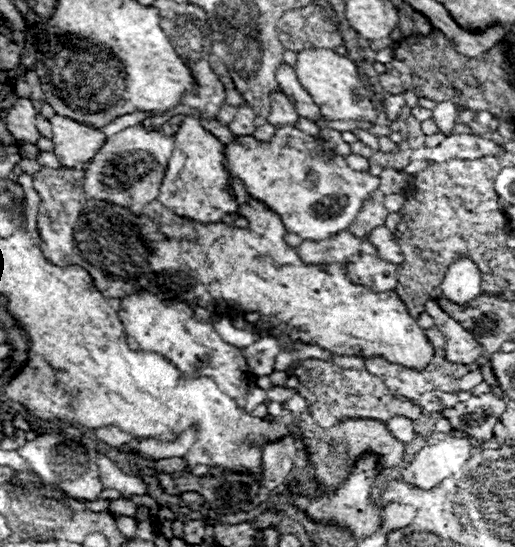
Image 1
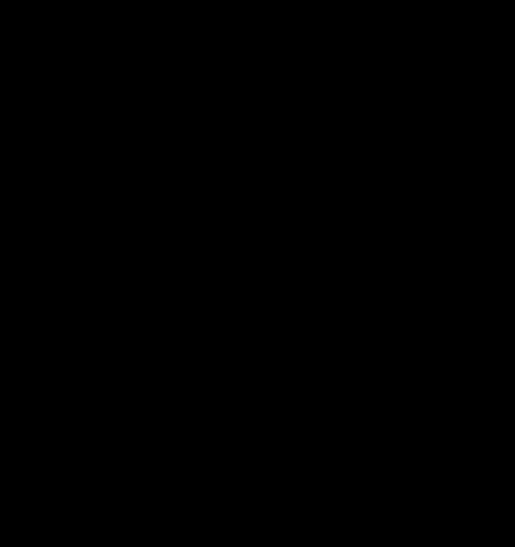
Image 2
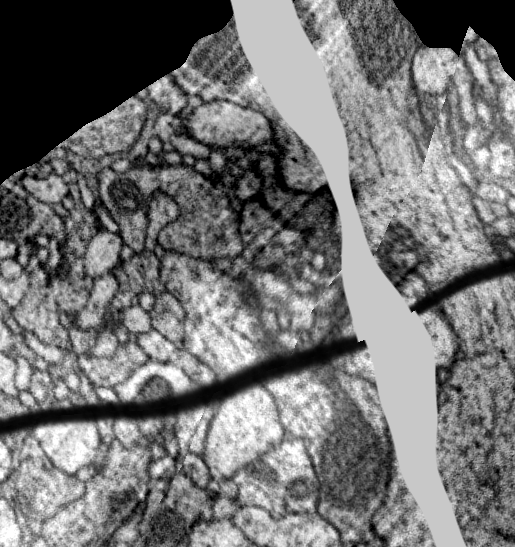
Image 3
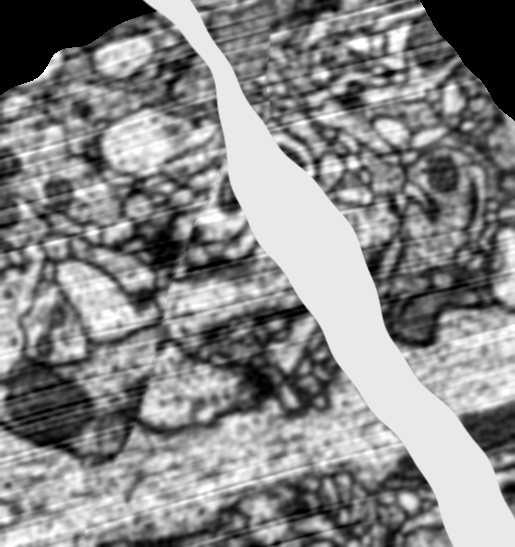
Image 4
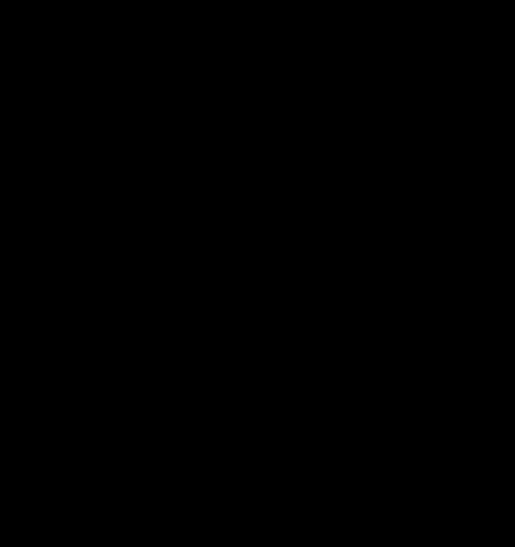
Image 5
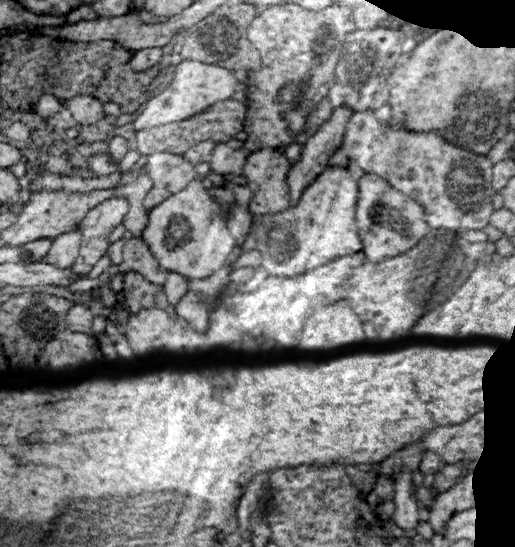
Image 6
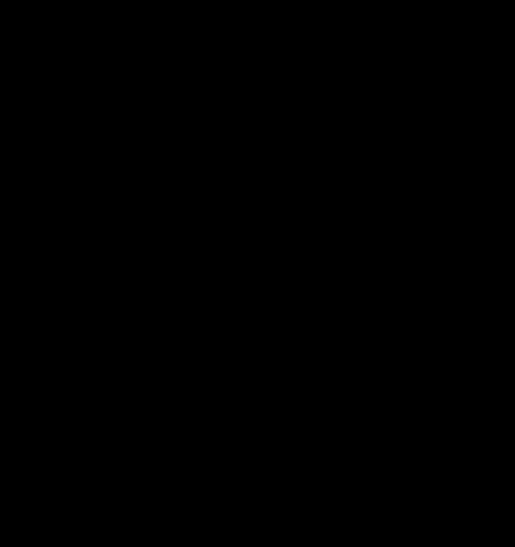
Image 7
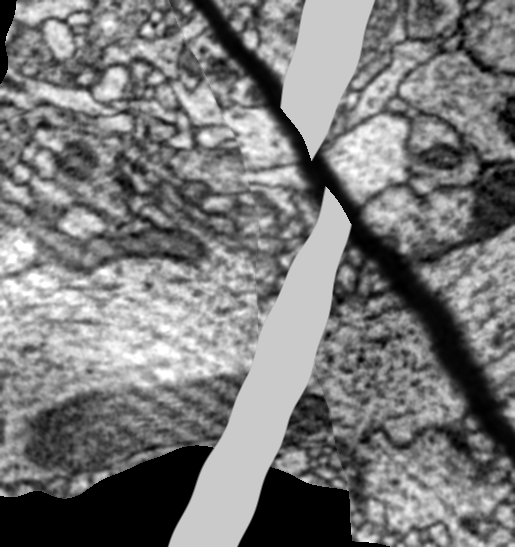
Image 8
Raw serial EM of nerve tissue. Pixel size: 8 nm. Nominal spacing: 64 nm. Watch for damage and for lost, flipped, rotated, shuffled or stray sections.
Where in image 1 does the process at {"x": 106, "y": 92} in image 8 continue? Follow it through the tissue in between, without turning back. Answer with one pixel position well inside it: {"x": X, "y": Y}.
{"x": 461, "y": 283}

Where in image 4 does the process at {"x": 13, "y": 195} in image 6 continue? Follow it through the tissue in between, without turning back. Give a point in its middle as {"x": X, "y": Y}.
{"x": 398, "y": 35}

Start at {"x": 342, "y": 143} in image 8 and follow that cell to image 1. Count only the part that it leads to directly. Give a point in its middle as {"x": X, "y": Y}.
{"x": 195, "y": 185}

